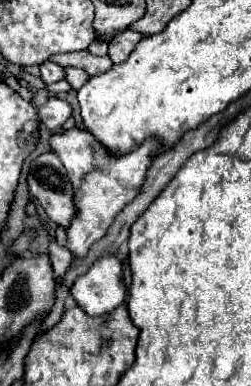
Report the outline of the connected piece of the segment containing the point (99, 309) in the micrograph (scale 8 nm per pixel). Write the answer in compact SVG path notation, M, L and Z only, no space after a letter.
M117 256L99 258L71 288L73 298L89 316L101 316L115 310L123 304L125 292L123 264Z

